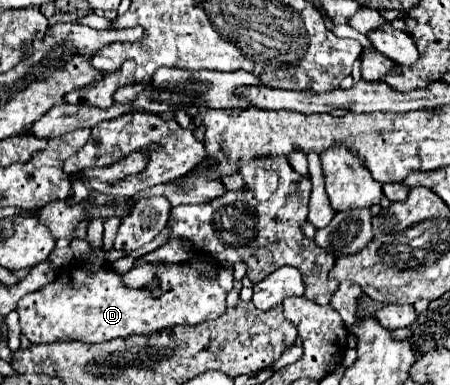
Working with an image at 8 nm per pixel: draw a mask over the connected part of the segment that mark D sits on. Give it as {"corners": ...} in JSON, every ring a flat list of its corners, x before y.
{"corners":[[84,263,62,271,48,287,26,294,18,301,18,315,22,333,30,343,54,343,54,341,84,341,84,343,102,343,116,337,128,335,150,335,172,325,196,325,202,321,218,319,226,311,226,291,218,285,216,279,200,275,202,271,184,265,184,263,156,263,156,279,160,283,160,297,152,297,150,289,128,289,122,283,122,277,106,265,94,273]]}

